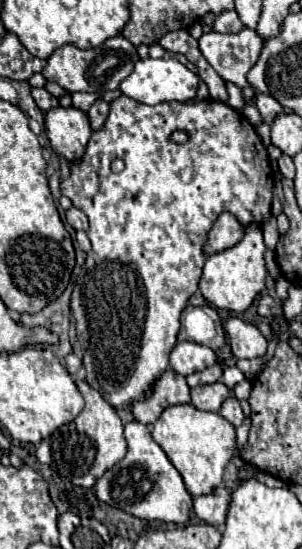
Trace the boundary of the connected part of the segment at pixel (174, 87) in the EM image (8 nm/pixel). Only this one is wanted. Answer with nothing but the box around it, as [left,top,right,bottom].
[120,57,200,105]

